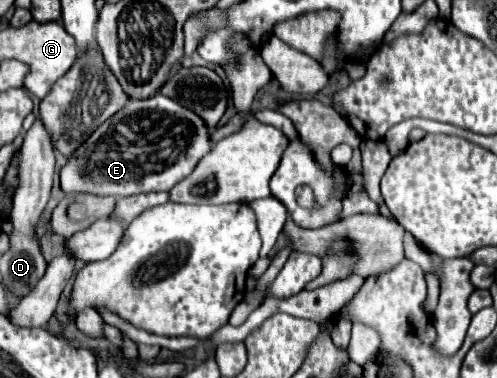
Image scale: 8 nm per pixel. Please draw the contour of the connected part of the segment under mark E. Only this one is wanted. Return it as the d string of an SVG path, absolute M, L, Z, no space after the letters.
M160 92L146 100L130 100L120 112L106 120L92 136L72 152L60 170L60 188L64 194L94 194L94 196L132 196L142 192L168 192L182 178L186 178L196 162L210 150L210 136L206 124L188 108L162 96Z

